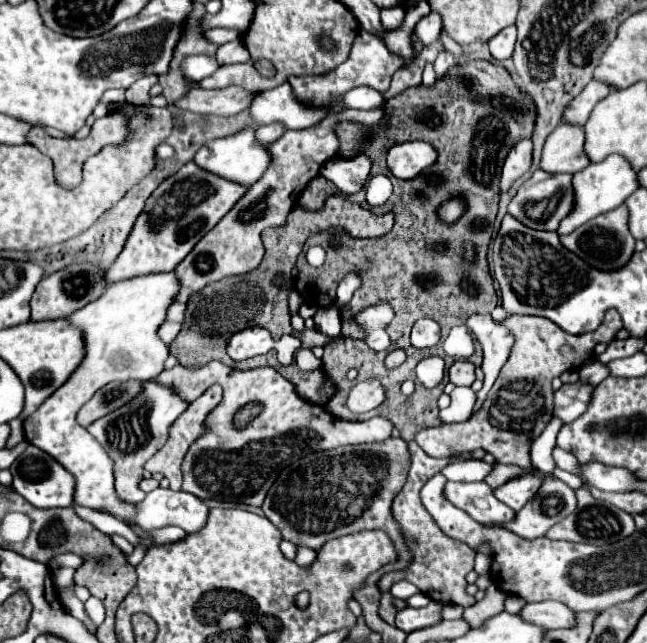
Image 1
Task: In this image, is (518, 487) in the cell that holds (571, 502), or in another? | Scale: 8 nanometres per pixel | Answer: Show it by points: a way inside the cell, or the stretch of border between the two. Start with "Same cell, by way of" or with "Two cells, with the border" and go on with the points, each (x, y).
Two cells, with the border (516, 513), (521, 511), (531, 498), (536, 497), (537, 492), (541, 489), (542, 479)

